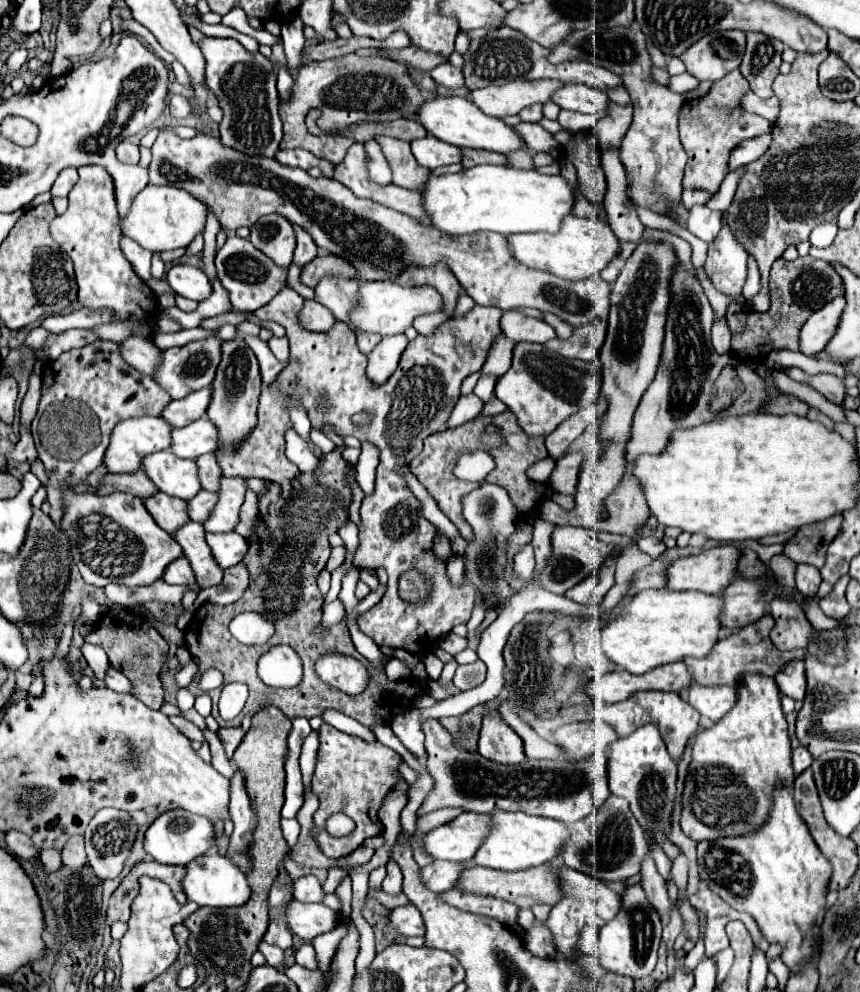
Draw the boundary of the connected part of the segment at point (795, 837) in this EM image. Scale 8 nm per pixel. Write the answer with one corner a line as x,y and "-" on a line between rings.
778,783
774,787
768,819
762,827
752,831
750,835
698,841
698,869
700,869
700,879
708,883
710,891
720,895
734,909
750,913
770,943
786,945
782,951
782,961
790,969
798,969
798,965
812,955
816,947
816,937
812,929
816,927
820,915
826,909
826,887
832,867
828,859
818,851
818,845
814,843
804,819
798,815
792,791
786,783

